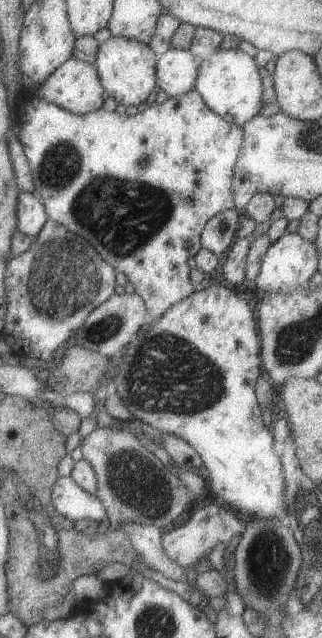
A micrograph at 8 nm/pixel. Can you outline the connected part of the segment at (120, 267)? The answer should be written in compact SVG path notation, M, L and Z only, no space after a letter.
M197 90L181 96L169 97L169 100L163 104L151 102L146 111L135 113L132 116L128 116L126 113L119 114L116 111L107 111L103 108L91 114L78 115L35 94L27 98L23 102L23 106L25 106L27 112L25 112L25 120L23 120L23 126L21 126L19 140L30 165L31 176L36 186L35 191L44 202L47 214L51 219L63 224L75 234L86 238L117 272L122 272L127 276L127 279L133 284L135 292L146 300L149 314L142 330L147 330L171 307L196 292L195 287L191 284L191 278L189 278L189 274L191 274L189 258L196 257L203 250L201 235L210 219L222 212L237 208L233 180L245 141L242 126L227 122L223 116L210 108L210 105L206 103L206 100Z

